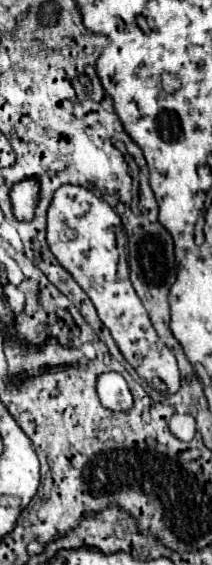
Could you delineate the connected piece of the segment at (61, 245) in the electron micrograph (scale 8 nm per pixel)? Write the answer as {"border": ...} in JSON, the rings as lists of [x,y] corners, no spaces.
{"border":[[[80,185],[58,187],[46,213],[46,241],[52,255],[72,273],[74,281],[90,297],[100,321],[110,329],[124,359],[150,387],[162,393],[176,393],[180,387],[176,357],[152,329],[150,317],[126,275],[126,265],[120,263],[120,229],[120,217],[112,207]]]}

